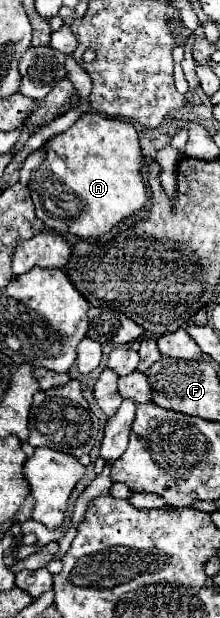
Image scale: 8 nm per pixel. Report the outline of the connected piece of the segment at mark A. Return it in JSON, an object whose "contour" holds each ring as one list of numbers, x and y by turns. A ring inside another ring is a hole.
{"contour":[[85,112,67,132,47,140,43,148,45,160,33,170,27,188,35,204,35,216,47,228,87,240,103,236,121,220,143,210,147,202,139,174,143,154,137,132,129,122]]}

